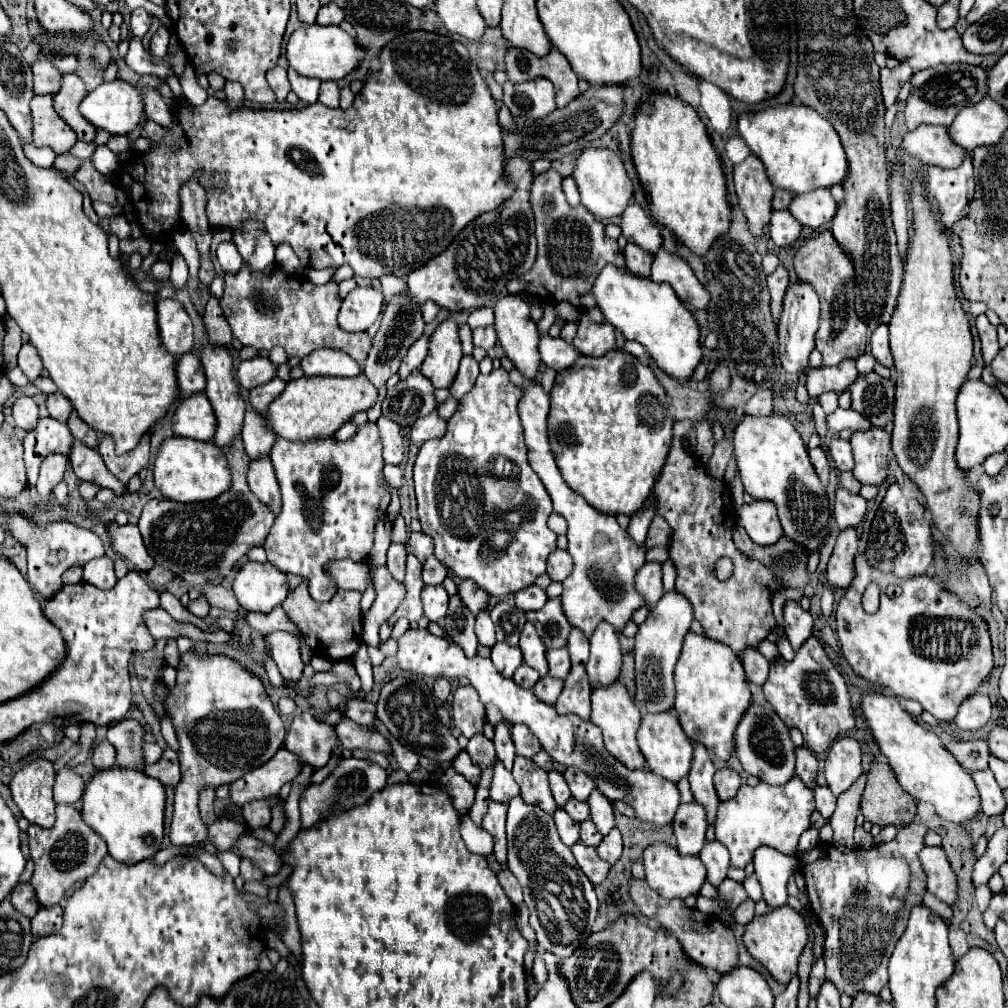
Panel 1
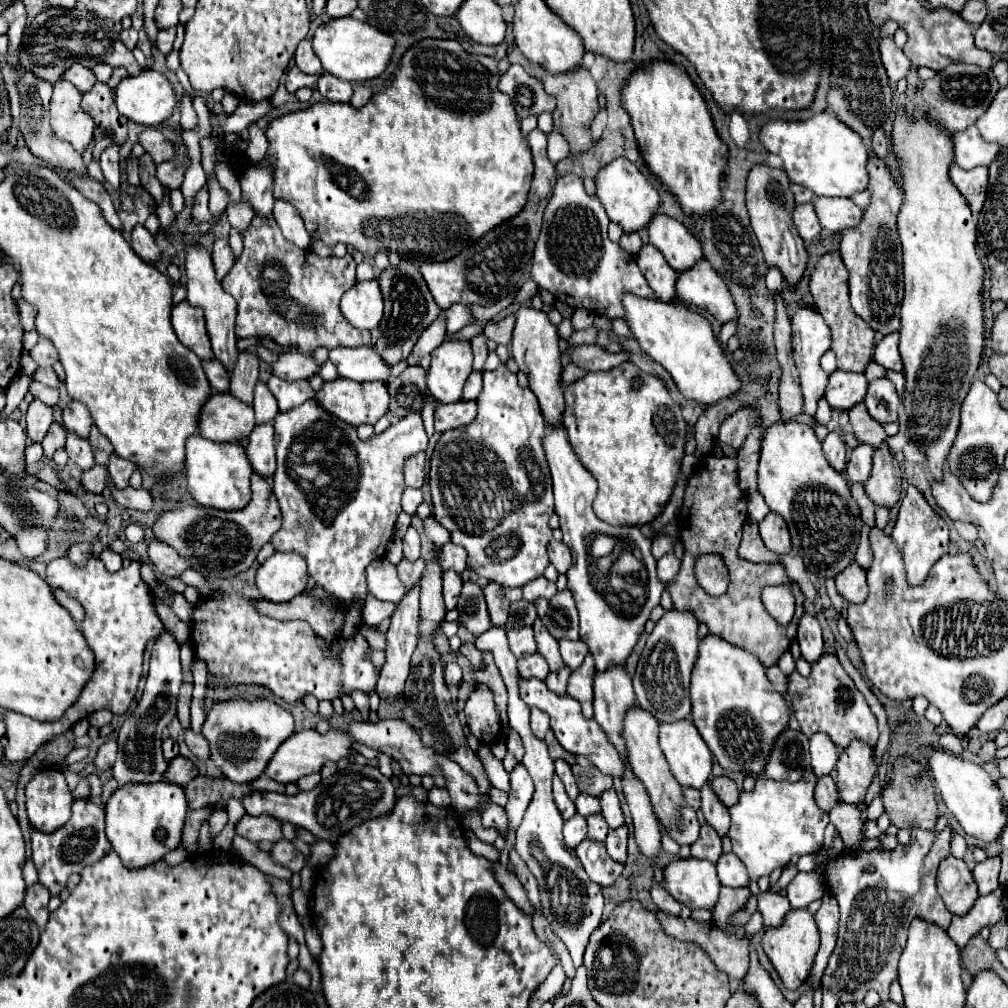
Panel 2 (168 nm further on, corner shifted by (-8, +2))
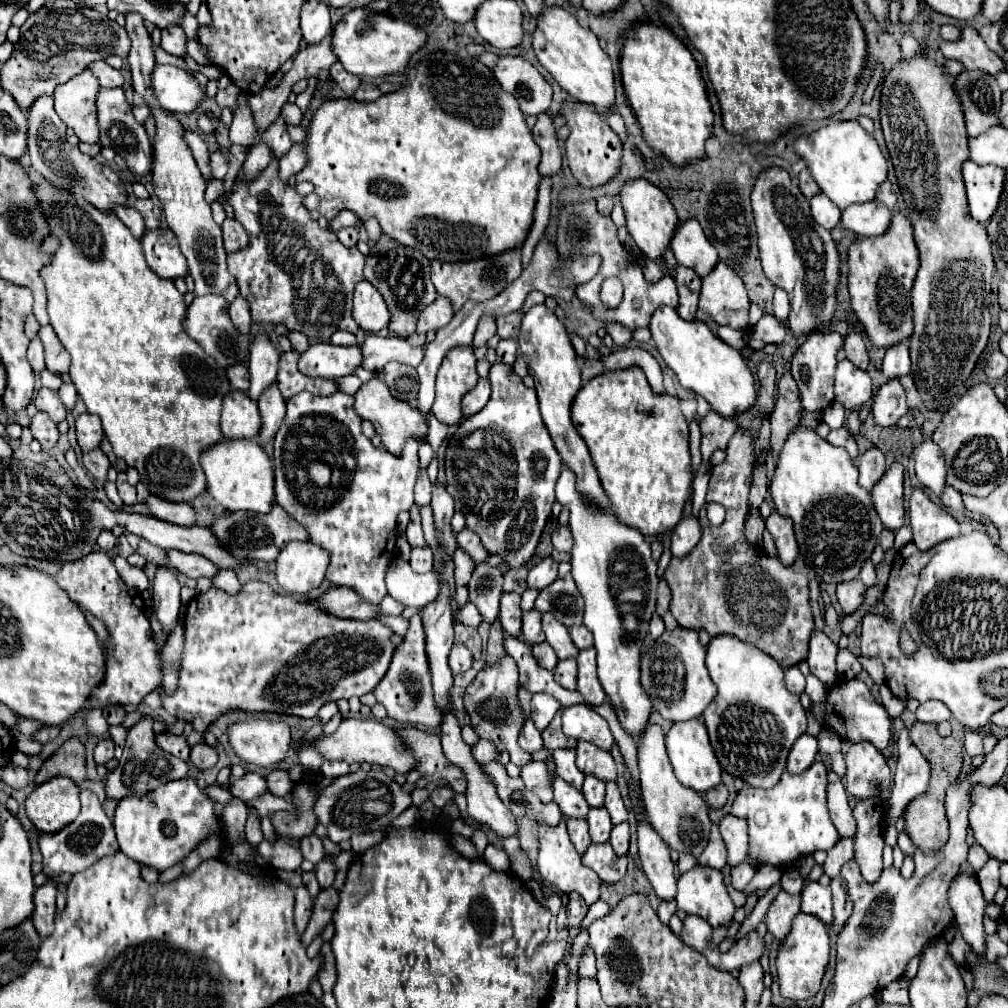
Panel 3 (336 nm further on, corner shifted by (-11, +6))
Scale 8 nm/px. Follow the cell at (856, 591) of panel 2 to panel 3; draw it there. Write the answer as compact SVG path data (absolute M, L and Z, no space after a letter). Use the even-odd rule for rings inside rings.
M851 580L851 582L843 582L837 586L837 600L839 600L845 616L857 612L857 608L865 600L865 590L867 588L863 586L861 580Z

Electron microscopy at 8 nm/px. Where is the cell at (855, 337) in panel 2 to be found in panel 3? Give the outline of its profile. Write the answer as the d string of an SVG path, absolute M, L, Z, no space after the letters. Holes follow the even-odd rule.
M859 324L845 338L845 346L843 348L847 352L847 360L849 362L853 362L861 370L867 370L869 356L867 356L867 348L865 348L865 334L863 334L863 328Z

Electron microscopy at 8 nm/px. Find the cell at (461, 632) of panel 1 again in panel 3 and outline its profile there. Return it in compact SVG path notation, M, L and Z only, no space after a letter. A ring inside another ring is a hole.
M477 564L469 582L469 602L473 602L485 616L485 622L493 622L499 612L499 596L503 594L503 570L501 566Z

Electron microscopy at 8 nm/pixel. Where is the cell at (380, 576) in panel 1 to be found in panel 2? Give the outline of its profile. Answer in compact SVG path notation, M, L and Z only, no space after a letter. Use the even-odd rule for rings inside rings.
M418 558L416 564L410 564L408 560L402 560L402 562L396 566L398 576L400 576L400 582L410 590L414 584L418 584L418 580L420 580L420 576L422 576L422 572L424 572L424 566L426 566L426 562L424 562L422 558Z

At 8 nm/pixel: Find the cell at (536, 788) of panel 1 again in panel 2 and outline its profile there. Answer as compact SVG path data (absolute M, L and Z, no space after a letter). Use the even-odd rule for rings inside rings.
M554 774L554 778L552 778L552 788L554 788L554 802L556 802L556 806L558 806L560 814L562 814L562 818L564 818L564 820L572 818L572 816L576 814L574 802L572 802L572 800L568 798L568 794L564 792L564 784L558 780L556 774Z

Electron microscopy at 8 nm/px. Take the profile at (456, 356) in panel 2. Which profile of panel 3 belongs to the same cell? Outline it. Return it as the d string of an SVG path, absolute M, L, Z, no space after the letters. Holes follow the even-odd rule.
M471 346L453 348L443 358L437 374L437 394L431 406L431 414L447 426L457 426L463 420L461 400L475 388L479 376L475 372L475 356Z

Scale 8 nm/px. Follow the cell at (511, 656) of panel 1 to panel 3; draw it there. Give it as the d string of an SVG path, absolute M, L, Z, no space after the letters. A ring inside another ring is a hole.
M535 608L531 612L523 612L523 640L527 644L537 644L545 640L541 628L541 612Z

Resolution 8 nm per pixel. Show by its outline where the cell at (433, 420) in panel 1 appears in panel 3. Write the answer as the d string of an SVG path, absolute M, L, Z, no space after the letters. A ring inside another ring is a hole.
M479 378L479 384L463 398L463 414L471 416L479 412L489 402L489 394L491 394L489 378Z

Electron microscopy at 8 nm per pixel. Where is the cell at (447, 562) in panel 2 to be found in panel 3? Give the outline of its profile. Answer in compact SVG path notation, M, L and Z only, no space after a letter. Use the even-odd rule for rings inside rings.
M463 528L459 534L457 534L457 544L479 564L483 560L487 560L491 554L483 548L479 536L475 536L475 532L471 532L469 528Z

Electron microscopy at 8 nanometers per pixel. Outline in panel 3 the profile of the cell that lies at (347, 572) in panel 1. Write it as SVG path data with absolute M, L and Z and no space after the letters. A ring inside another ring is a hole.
M397 558L387 570L387 590L391 598L399 600L403 606L423 608L439 596L439 580L435 572L417 574L411 570L409 562Z

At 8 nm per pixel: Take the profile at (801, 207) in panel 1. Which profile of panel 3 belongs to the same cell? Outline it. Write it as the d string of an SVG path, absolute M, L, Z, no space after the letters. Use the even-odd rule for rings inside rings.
M873 200L843 210L841 224L859 236L881 236L891 224L891 214L893 212L885 204Z

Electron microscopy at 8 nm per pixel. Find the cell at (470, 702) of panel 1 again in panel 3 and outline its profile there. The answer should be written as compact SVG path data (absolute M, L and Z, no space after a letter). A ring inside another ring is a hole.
M505 656L499 662L485 666L477 674L477 678L473 680L473 684L467 688L465 708L467 708L467 714L471 718L471 726L473 726L473 730L477 732L479 738L485 738L485 740L493 742L499 752L509 752L513 760L517 758L517 766L525 766L533 758L531 758L529 752L525 752L517 744L521 726L525 724L525 716L523 716L521 704L517 700L517 690L519 690L517 664L515 664L513 658Z

